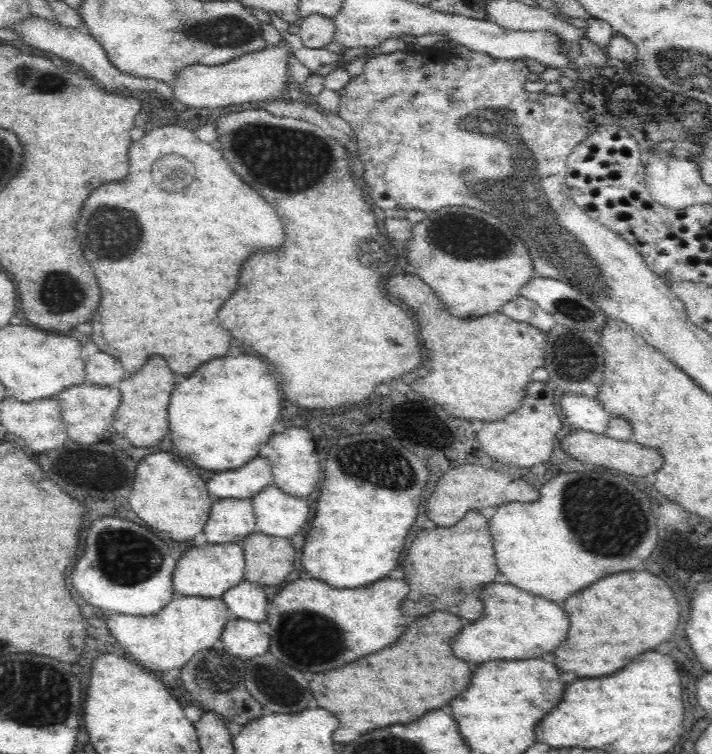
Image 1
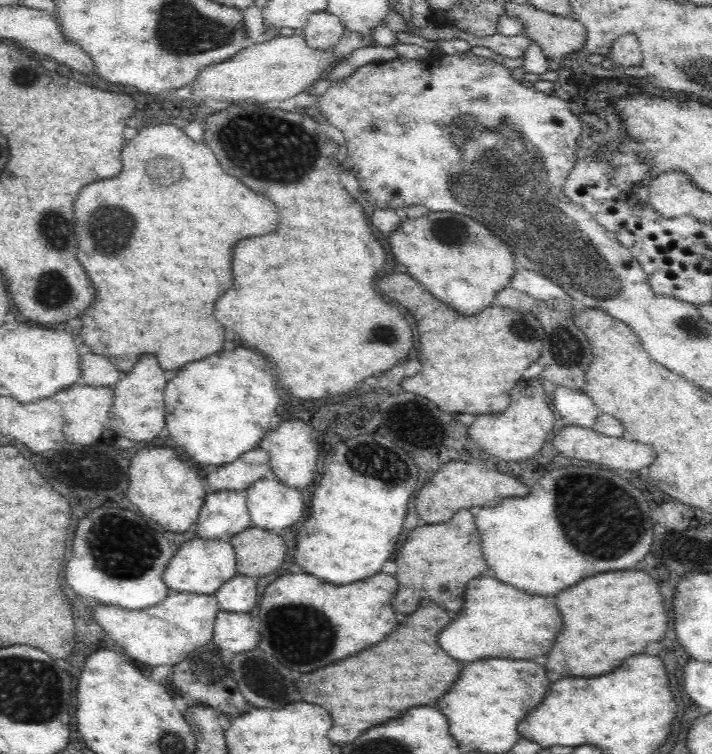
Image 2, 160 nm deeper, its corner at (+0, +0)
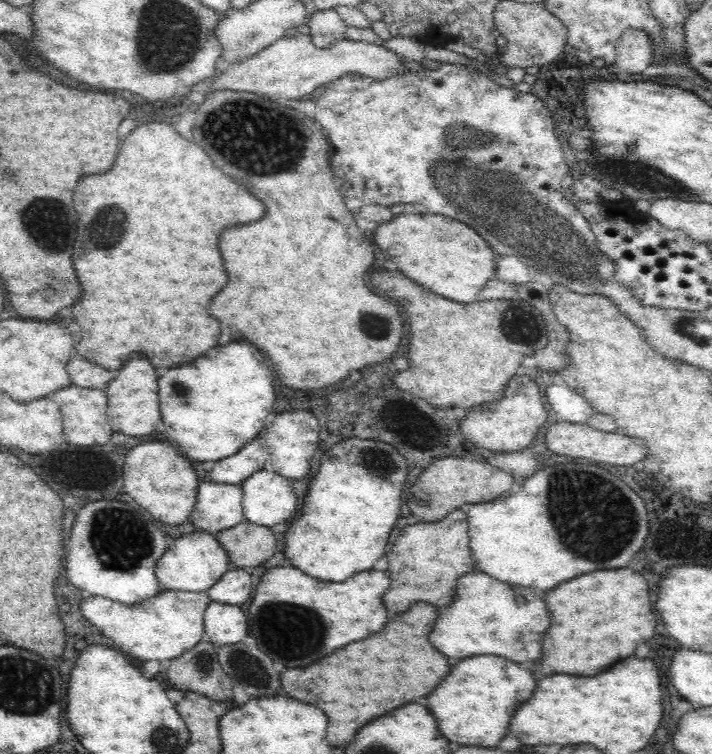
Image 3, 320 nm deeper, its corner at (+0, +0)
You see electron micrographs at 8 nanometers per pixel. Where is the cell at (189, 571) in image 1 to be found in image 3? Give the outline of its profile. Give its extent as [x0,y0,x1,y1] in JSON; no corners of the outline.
[156,531,228,592]

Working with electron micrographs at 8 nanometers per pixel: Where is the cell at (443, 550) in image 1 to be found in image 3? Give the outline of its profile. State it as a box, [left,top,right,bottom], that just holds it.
[384,509,476,612]

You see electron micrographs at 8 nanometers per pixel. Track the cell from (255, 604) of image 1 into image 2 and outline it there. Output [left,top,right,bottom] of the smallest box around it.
[216,575,258,614]

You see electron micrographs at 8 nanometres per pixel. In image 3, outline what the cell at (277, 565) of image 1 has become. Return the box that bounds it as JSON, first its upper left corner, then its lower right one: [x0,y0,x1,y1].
[215,520,276,570]

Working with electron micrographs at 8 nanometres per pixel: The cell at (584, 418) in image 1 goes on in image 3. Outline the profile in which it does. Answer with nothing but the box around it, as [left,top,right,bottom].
[546,384,595,424]

